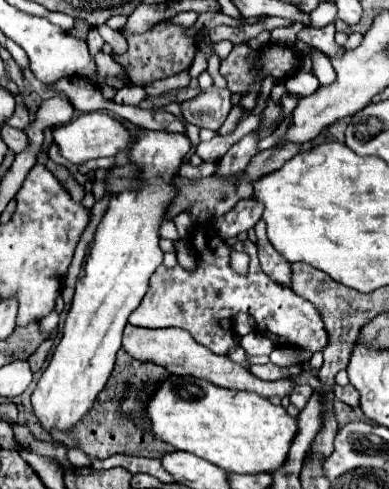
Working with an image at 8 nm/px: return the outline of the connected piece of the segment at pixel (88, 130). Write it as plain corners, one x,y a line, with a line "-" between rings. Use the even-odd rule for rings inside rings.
83,113
77,119
69,121
67,125
53,129
53,143
59,147
59,153
67,161
79,165
79,163
99,159
99,157
113,157
119,151
125,151
131,145
131,133
127,131
123,121
107,113

